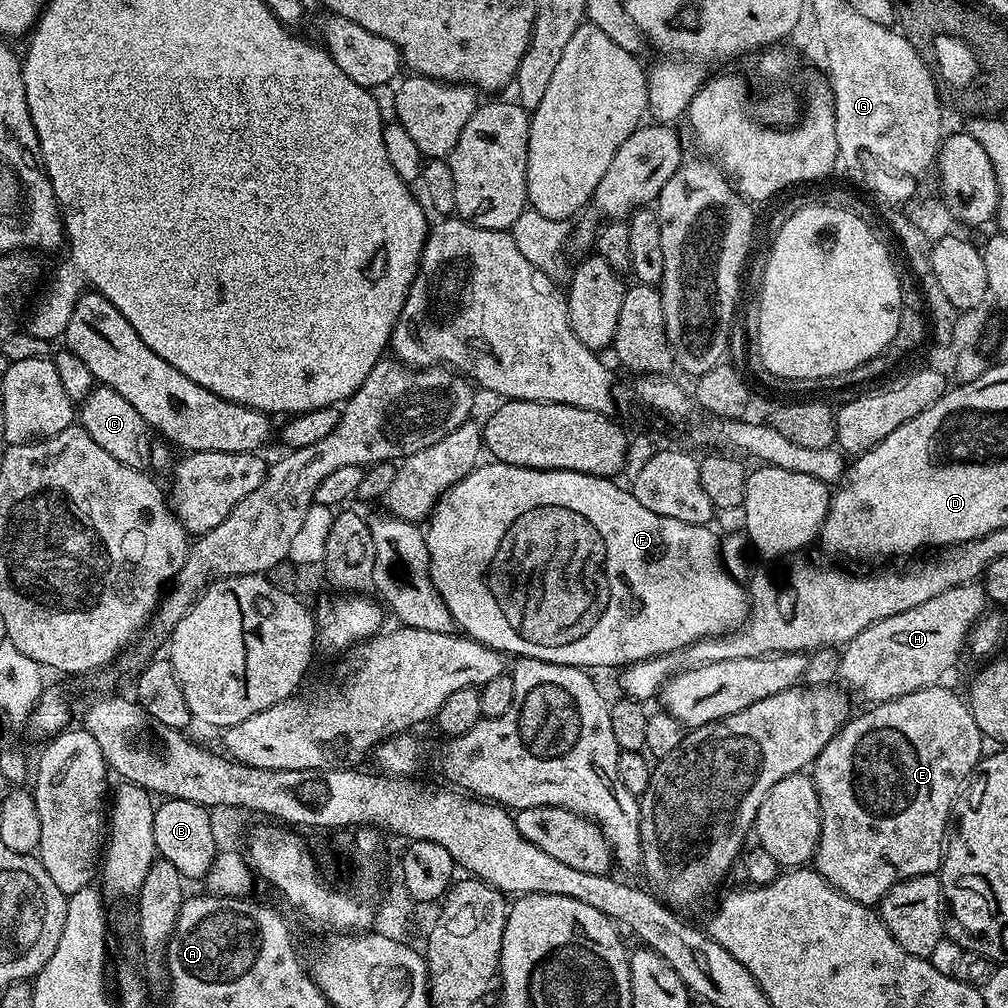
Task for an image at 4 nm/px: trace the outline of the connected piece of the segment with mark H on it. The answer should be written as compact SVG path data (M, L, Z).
M973 582L938 594L938 598L930 598L922 602L922 606L914 606L914 610L906 610L902 614L894 614L890 618L882 618L874 622L874 626L866 626L849 643L843 645L840 652L839 679L844 680L843 687L857 692L869 705L881 704L894 698L902 698L902 694L910 694L914 690L931 688L939 685L940 680L956 664L960 651L965 651L969 643L976 621L985 615L986 597L983 583Z

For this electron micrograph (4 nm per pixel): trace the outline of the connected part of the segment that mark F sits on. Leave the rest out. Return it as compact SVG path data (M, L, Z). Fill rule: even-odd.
M484 462L473 472L466 474L466 478L459 480L453 488L449 488L437 500L430 513L426 535L428 569L442 602L446 602L446 610L450 610L453 625L463 635L509 657L565 664L585 670L620 670L629 664L637 664L640 660L649 660L687 644L707 640L710 636L722 636L736 631L748 619L750 597L745 585L740 585L736 581L737 577L721 563L721 541L711 532L711 527L678 522L678 518L662 518L662 514L646 510L646 506L642 506L642 502L638 502L638 498L634 498L627 487L619 488L616 482L612 478L577 472L540 472L536 468Z

